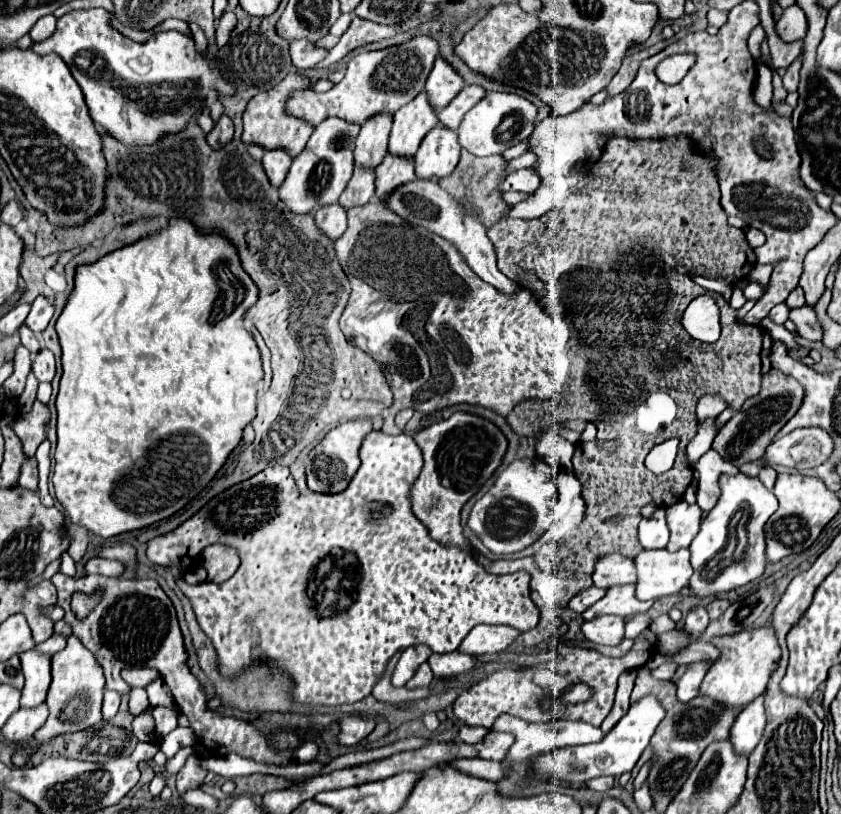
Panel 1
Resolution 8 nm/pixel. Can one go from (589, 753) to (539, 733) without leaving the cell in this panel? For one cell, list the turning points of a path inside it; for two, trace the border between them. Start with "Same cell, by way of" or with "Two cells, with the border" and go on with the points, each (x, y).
Two cells, with the border (533, 757), (543, 753), (555, 752), (568, 746), (598, 743), (605, 738), (605, 733)

